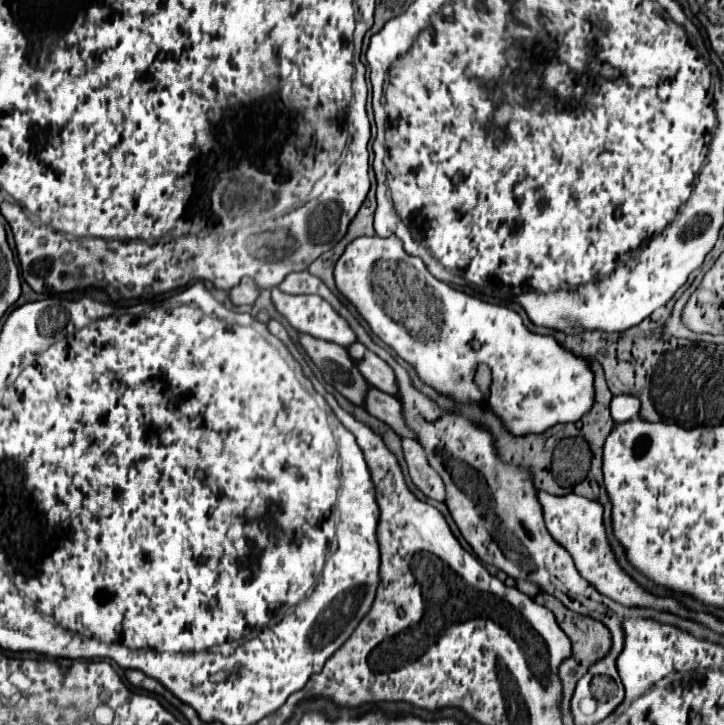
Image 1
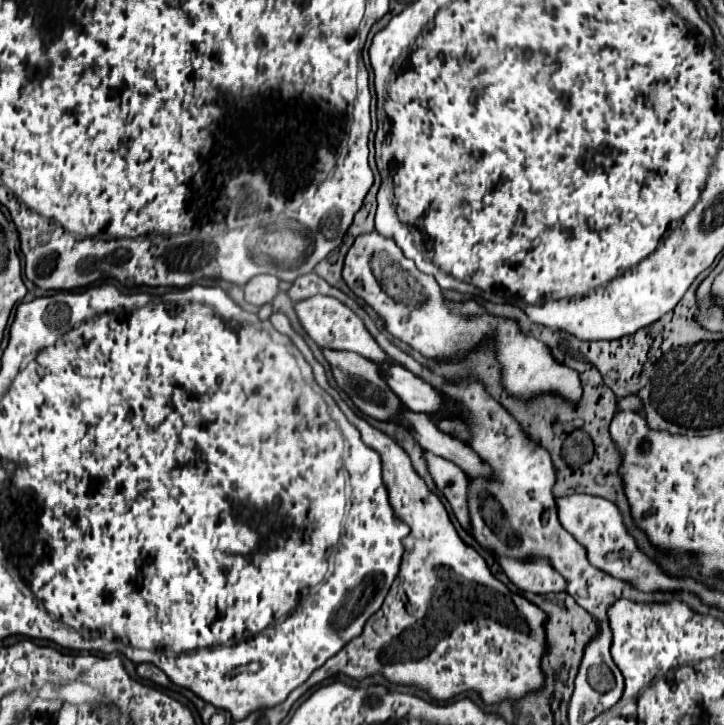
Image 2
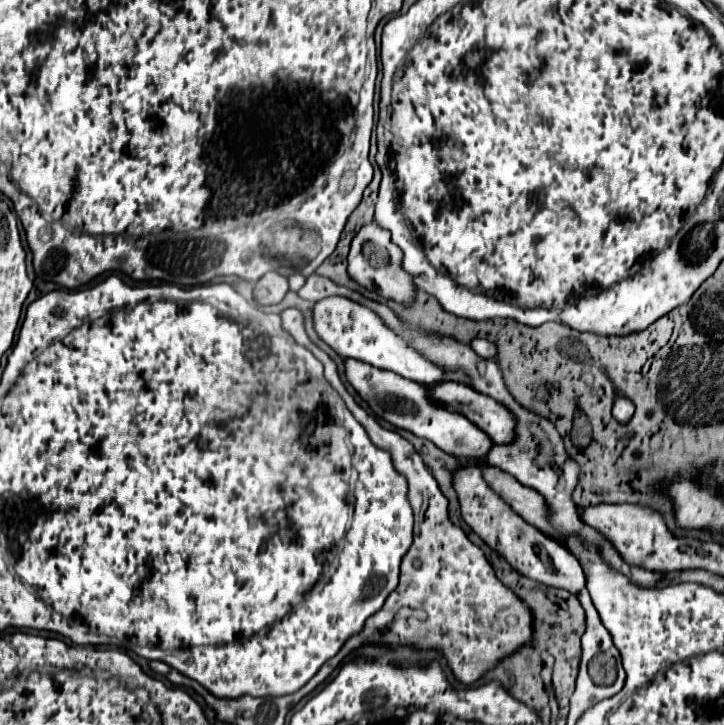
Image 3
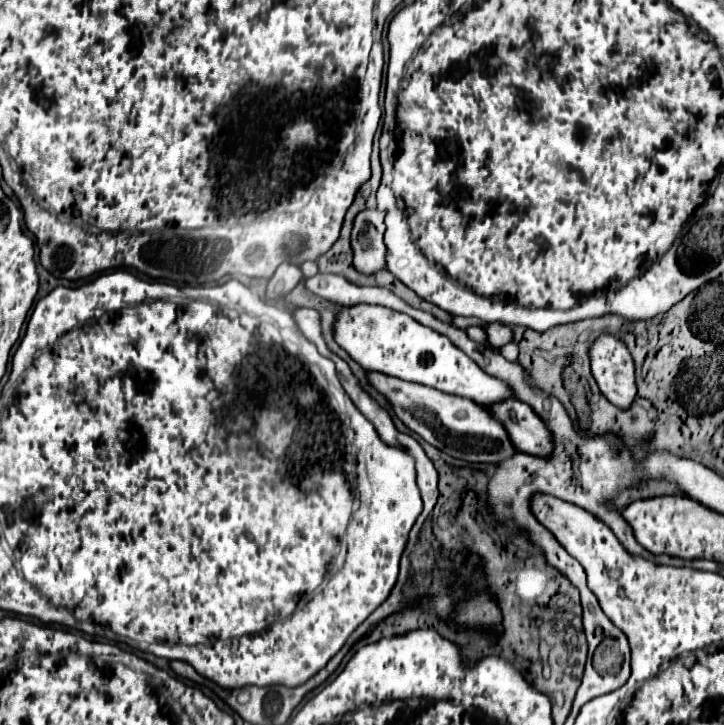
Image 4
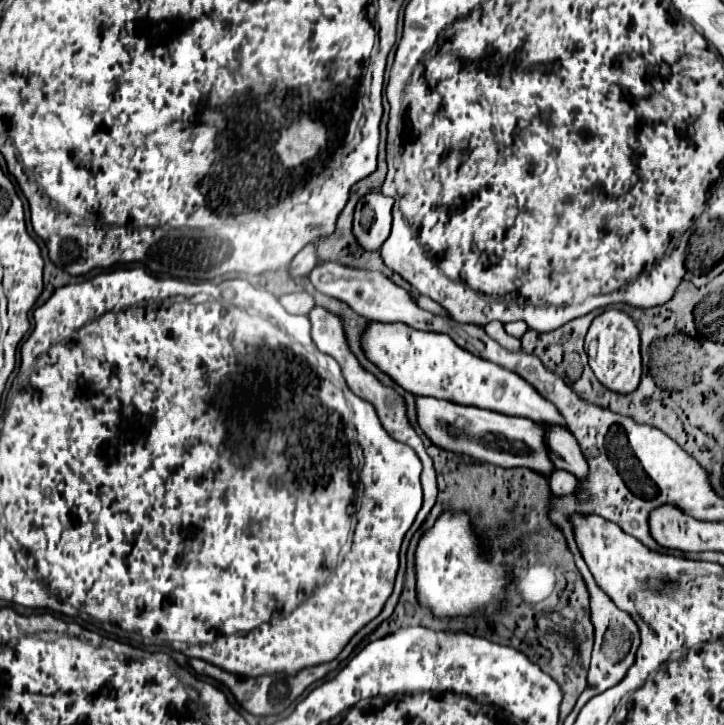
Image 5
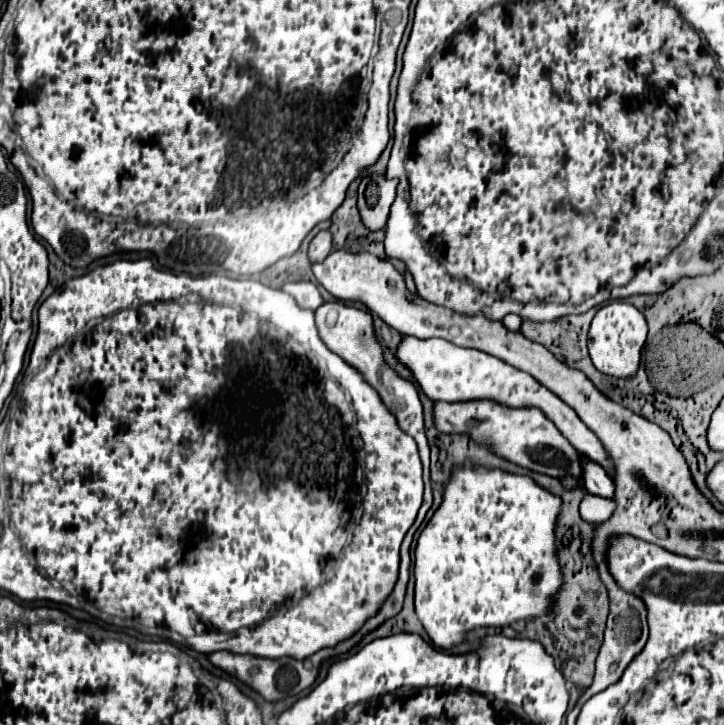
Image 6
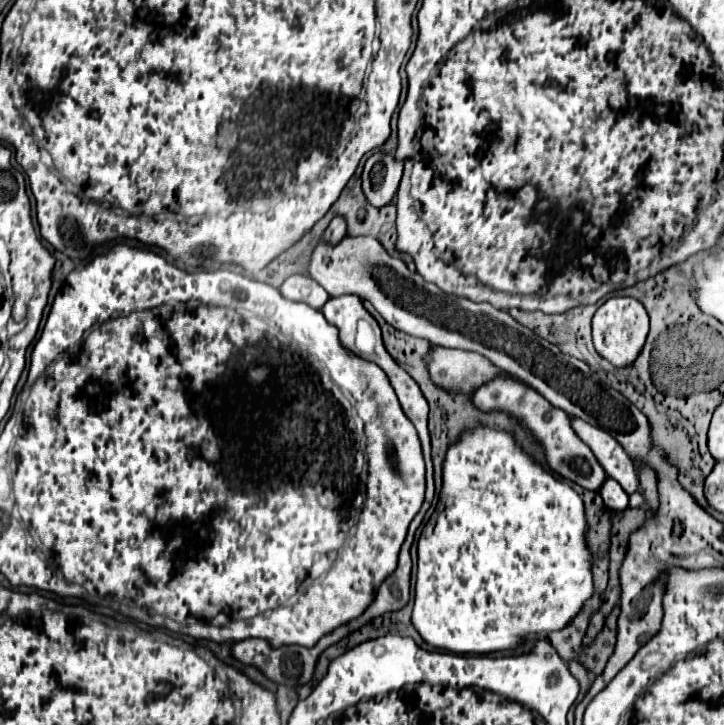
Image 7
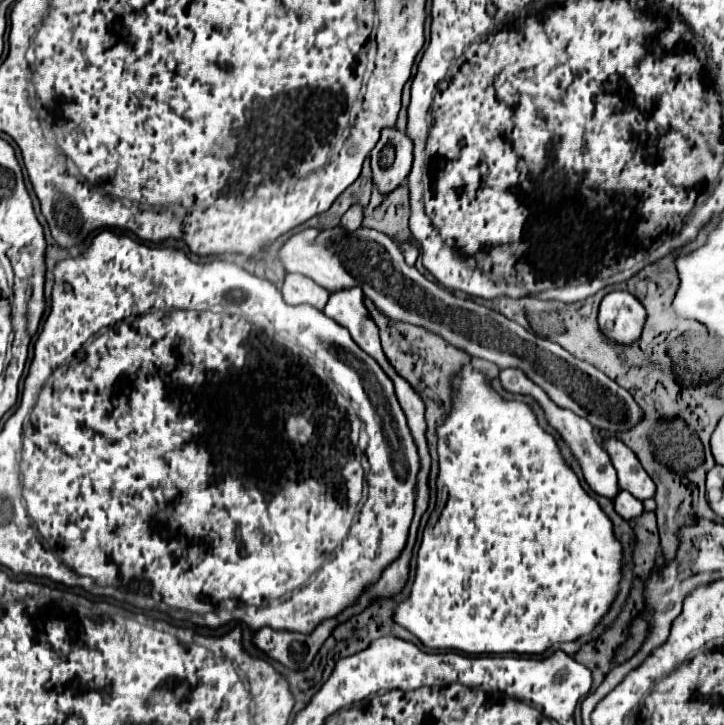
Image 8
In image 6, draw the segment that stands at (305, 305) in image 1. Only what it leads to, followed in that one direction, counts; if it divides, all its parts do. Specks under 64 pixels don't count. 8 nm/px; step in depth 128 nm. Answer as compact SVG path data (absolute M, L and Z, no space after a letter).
M402 336L400 344L396 346L396 358L400 364L404 364L416 378L420 390L430 400L444 400L444 402L468 402L468 400L492 400L498 404L504 404L508 408L538 408L544 412L548 420L554 422L554 426L564 434L564 438L588 458L596 460L600 466L604 466L608 472L612 472L612 462L608 460L608 454L604 452L600 440L580 422L576 412L568 408L558 396L554 396L548 388L544 388L540 382L536 382L530 374L524 374L522 370L516 370L514 366L478 352L478 350L466 350L460 346L454 346L442 338L428 338L420 340L414 336Z

